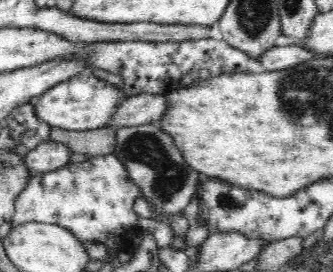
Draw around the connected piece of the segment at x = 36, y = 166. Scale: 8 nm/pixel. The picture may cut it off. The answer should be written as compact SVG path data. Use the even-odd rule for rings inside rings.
M49 140L26 155L26 167L32 175L56 171L72 163L73 154L68 146Z

